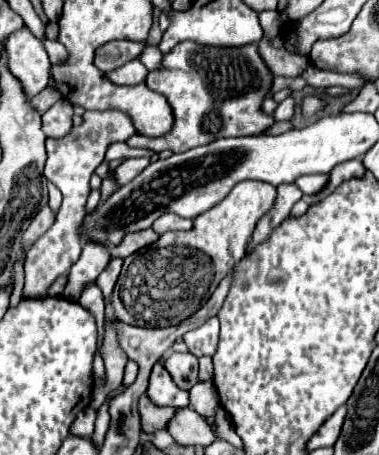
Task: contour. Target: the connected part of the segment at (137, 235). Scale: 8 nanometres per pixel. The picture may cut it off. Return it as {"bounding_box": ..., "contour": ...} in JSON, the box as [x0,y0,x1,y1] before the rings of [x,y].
{"bounding_box":[109,228,159,258],"contour":[[[151,228],[149,230],[141,230],[141,232],[129,232],[123,236],[121,244],[113,246],[109,252],[111,252],[111,258],[127,258],[129,254],[153,244],[155,240],[159,238],[159,234],[155,234]]]}

